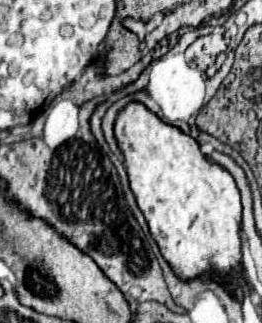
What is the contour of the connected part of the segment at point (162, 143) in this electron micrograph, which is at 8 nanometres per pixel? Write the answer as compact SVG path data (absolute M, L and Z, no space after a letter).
M130 103L118 113L114 135L126 157L136 203L172 271L182 281L210 277L232 297L238 297L236 273L242 269L242 203L234 177L204 157L190 135L160 121L142 103Z

